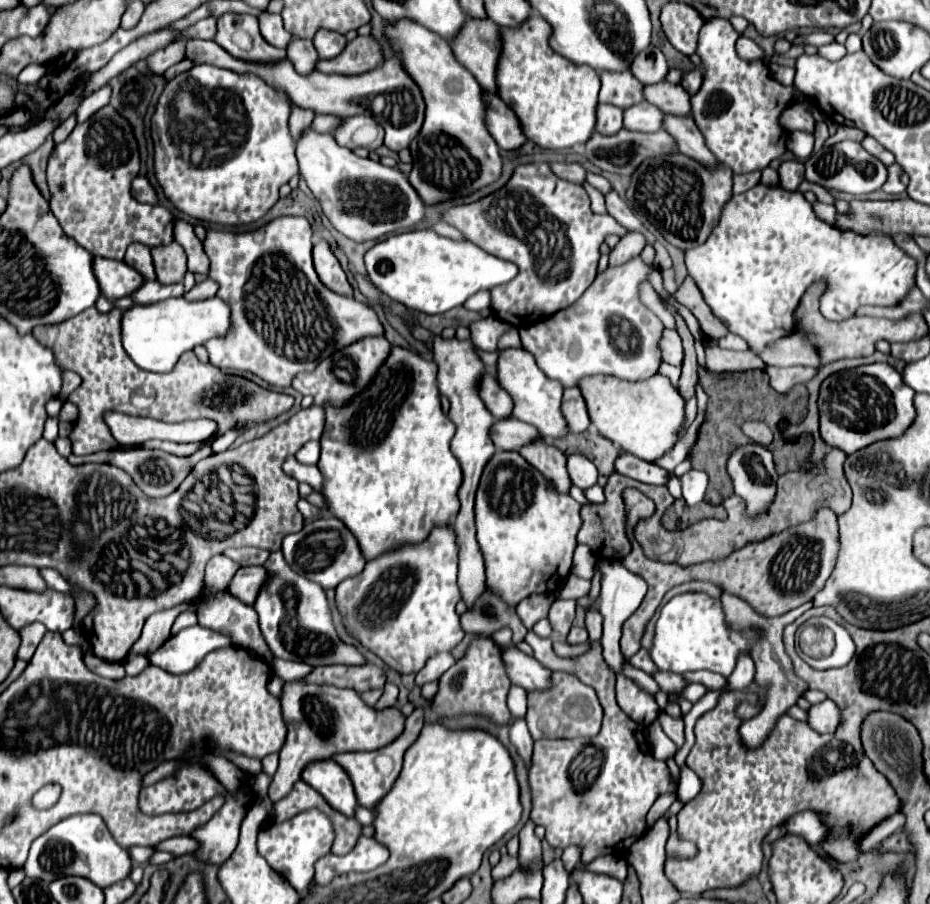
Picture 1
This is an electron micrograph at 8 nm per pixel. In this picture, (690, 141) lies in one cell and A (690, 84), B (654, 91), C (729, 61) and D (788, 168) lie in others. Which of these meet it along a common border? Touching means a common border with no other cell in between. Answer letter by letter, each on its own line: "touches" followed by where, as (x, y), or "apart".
A: apart
B: touches (679, 115)
C: touches (705, 140)
D: apart

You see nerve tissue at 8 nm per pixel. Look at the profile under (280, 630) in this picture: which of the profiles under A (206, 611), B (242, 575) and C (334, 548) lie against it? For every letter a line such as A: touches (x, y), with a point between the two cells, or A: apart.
A: touches (261, 632)
B: touches (264, 583)
C: touches (299, 574)

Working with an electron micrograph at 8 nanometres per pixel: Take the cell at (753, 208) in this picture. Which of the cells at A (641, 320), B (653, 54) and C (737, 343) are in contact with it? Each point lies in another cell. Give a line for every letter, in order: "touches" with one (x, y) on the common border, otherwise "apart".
A: apart
B: apart
C: touches (741, 337)

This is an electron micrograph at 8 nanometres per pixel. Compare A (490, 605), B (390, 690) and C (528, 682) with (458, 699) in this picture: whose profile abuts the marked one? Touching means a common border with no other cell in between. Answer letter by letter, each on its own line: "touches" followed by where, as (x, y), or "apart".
A: touches (483, 635)
B: apart
C: touches (505, 666)

